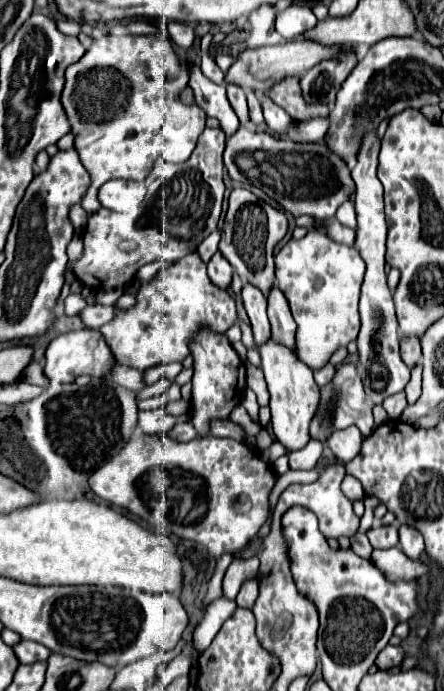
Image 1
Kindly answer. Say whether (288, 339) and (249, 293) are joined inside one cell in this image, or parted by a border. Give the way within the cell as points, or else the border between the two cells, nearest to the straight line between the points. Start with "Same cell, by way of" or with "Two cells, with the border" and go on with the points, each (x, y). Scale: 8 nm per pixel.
Two cells, with the border (266, 295), (268, 319), (270, 322), (271, 329), (270, 339)

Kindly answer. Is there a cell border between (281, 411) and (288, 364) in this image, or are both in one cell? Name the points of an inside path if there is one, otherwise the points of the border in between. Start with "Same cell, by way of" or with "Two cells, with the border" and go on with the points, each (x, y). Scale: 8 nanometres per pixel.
Same cell, by way of (283, 392)

